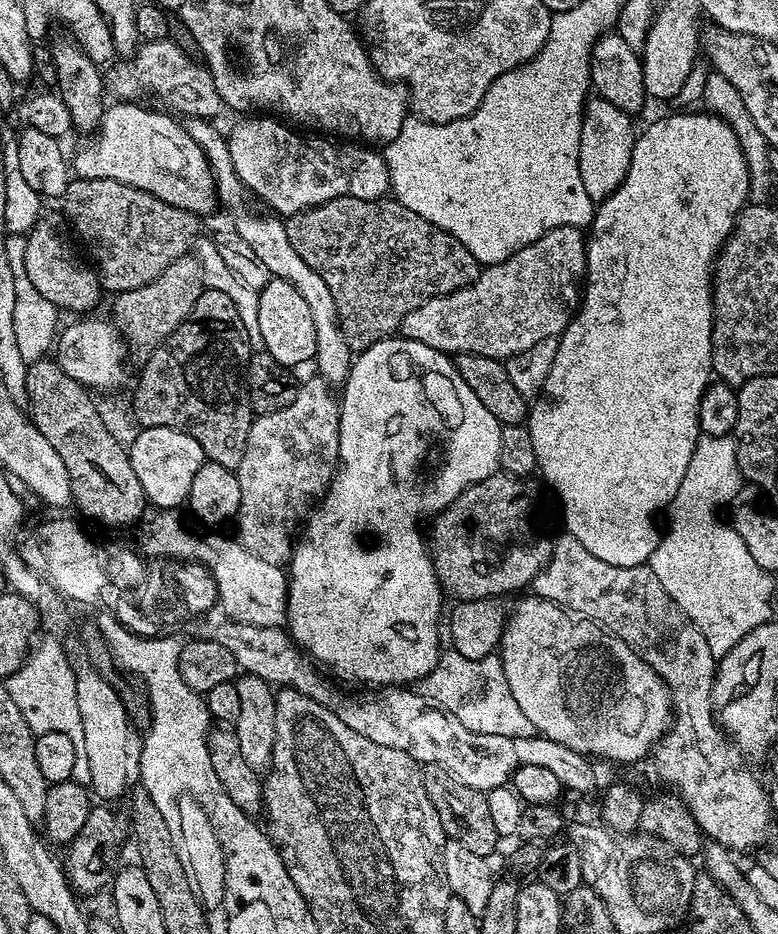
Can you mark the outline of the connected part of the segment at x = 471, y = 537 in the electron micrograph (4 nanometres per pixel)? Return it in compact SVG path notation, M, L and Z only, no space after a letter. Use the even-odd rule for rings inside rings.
M497 474L462 490L450 506L435 517L436 525L430 532L430 555L445 593L453 592L457 601L503 598L507 592L528 588L552 558L553 541L548 541L536 529L536 507L540 504L541 485L523 476Z

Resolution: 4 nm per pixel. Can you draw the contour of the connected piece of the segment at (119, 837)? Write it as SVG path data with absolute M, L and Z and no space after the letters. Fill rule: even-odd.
M93 806L88 812L86 823L72 843L67 845L68 857L63 857L64 875L68 877L68 885L81 897L92 896L113 883L113 877L121 863L120 851L130 840L130 816L127 811L119 812L116 806Z

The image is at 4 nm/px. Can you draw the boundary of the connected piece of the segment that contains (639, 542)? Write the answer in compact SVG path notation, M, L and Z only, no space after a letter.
M704 110L699 111L664 116L661 120L654 121L644 133L641 131L633 146L633 156L630 158L624 181L608 197L595 205L590 235L586 240L586 283L582 288L580 302L575 316L557 339L556 352L553 354L549 373L546 374L542 394L535 397L526 417L530 438L534 438L534 454L539 475L544 475L543 483L548 483L556 491L556 496L564 507L567 535L577 539L595 558L600 558L612 566L638 567L651 561L654 550L660 545L662 535L661 529L656 529L656 520L652 515L659 508L660 511L667 509L674 494L678 494L682 474L686 474L686 466L690 466L690 454L694 454L694 446L702 435L698 422L698 406L713 375L712 270L716 253L732 232L737 214L749 203L746 158L742 158L742 146L738 146L734 130L730 130L730 126L722 122L722 118Z

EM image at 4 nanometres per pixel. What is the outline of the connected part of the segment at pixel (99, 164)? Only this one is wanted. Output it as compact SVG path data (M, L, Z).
M116 102L105 107L104 117L98 131L89 144L84 144L76 152L76 157L71 157L70 168L77 177L82 179L113 179L138 190L148 191L156 198L169 203L170 206L180 207L194 215L204 218L207 212L218 208L216 195L216 180L208 165L208 159L194 138L188 136L187 127L175 124L168 116L160 112L151 112L143 108L140 102Z

